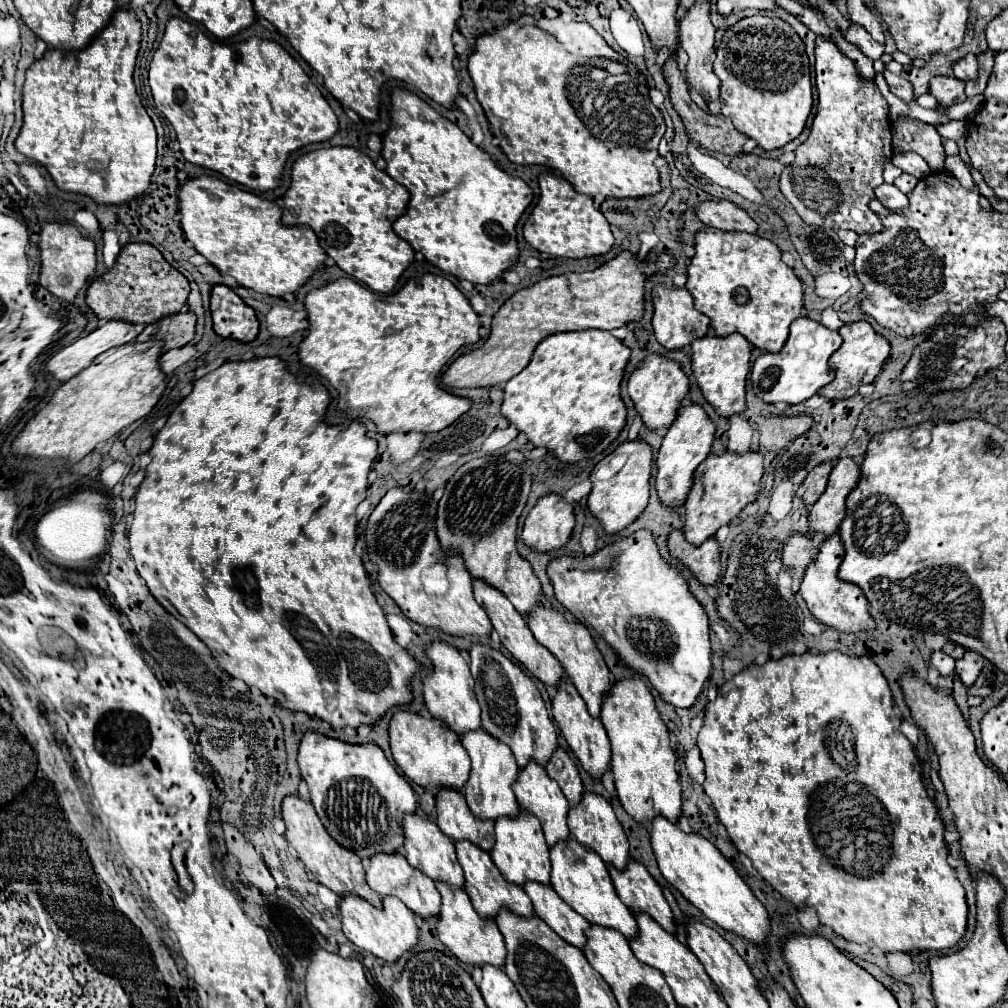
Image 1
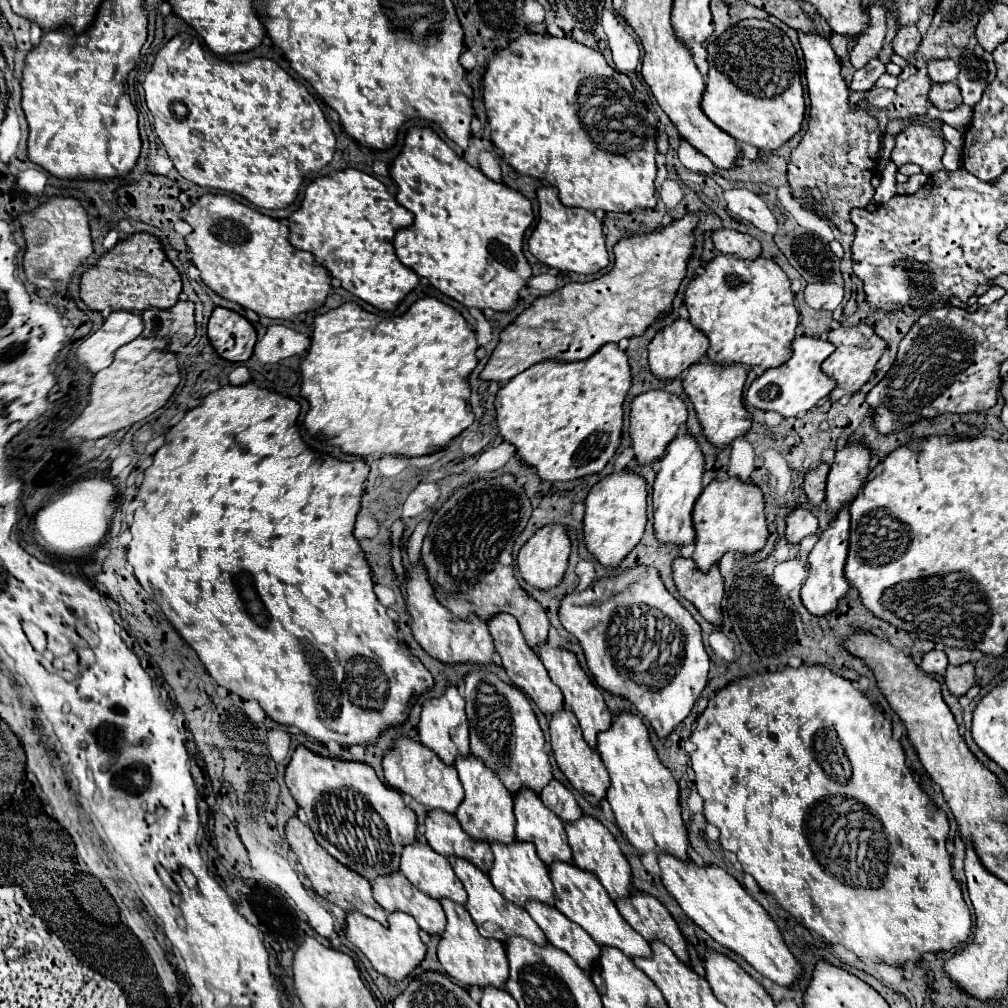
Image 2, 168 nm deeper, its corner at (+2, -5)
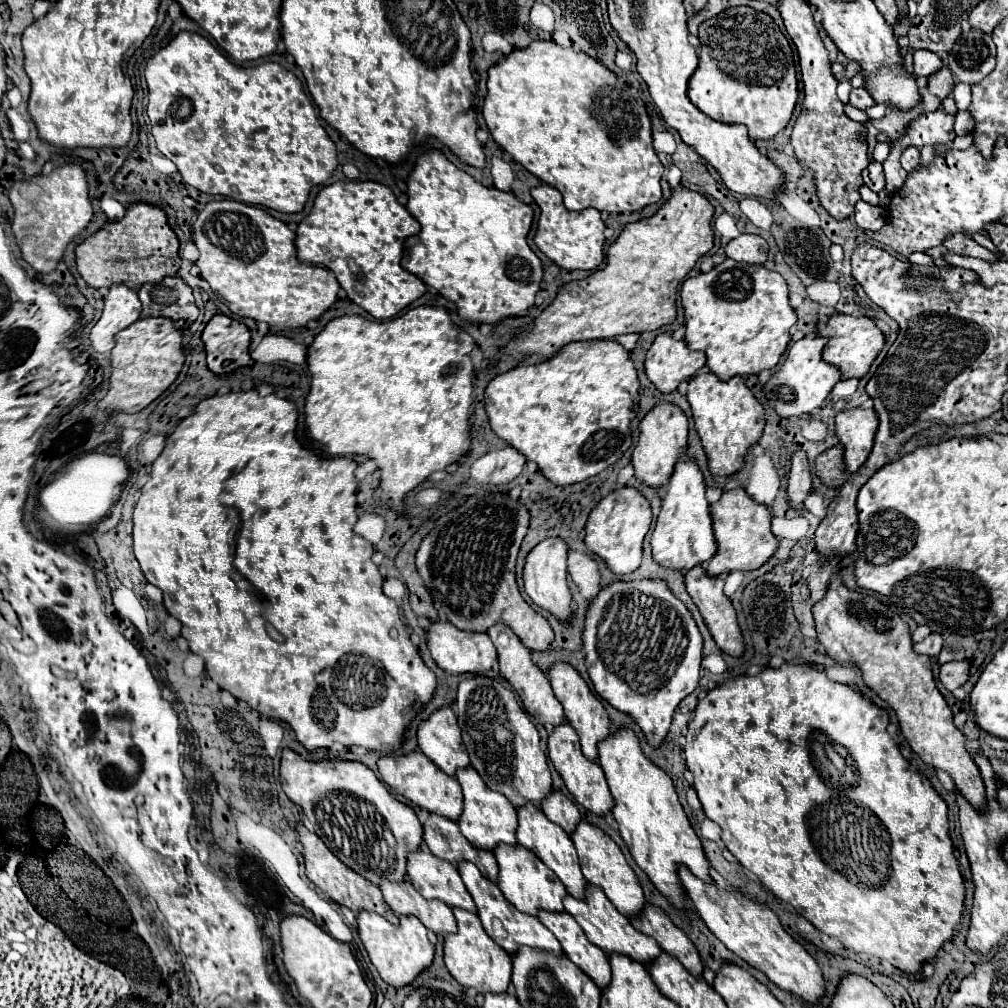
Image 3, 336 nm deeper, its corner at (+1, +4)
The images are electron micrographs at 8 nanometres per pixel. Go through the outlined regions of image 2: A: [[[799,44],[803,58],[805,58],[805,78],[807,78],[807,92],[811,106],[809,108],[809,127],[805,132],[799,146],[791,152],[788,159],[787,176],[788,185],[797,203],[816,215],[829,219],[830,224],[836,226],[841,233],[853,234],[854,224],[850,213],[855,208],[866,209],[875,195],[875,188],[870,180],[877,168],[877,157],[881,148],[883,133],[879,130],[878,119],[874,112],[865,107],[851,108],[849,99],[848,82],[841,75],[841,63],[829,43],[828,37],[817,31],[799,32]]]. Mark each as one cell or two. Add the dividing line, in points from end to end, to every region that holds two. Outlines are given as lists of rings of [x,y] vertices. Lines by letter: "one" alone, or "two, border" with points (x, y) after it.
A: one

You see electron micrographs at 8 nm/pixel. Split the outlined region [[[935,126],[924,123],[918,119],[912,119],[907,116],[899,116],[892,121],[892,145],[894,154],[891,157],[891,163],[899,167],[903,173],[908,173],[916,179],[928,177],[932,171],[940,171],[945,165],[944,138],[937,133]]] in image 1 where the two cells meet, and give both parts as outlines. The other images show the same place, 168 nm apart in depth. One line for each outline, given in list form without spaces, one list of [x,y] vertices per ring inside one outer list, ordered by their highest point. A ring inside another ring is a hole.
[[[899,116],[892,121],[892,145],[894,152],[918,153],[929,164],[932,171],[940,171],[945,165],[944,138],[935,126],[918,119]]]
[[[897,151],[891,157],[891,163],[899,167],[903,173],[908,173],[916,179],[924,179],[932,173],[929,164],[918,153],[912,151]]]

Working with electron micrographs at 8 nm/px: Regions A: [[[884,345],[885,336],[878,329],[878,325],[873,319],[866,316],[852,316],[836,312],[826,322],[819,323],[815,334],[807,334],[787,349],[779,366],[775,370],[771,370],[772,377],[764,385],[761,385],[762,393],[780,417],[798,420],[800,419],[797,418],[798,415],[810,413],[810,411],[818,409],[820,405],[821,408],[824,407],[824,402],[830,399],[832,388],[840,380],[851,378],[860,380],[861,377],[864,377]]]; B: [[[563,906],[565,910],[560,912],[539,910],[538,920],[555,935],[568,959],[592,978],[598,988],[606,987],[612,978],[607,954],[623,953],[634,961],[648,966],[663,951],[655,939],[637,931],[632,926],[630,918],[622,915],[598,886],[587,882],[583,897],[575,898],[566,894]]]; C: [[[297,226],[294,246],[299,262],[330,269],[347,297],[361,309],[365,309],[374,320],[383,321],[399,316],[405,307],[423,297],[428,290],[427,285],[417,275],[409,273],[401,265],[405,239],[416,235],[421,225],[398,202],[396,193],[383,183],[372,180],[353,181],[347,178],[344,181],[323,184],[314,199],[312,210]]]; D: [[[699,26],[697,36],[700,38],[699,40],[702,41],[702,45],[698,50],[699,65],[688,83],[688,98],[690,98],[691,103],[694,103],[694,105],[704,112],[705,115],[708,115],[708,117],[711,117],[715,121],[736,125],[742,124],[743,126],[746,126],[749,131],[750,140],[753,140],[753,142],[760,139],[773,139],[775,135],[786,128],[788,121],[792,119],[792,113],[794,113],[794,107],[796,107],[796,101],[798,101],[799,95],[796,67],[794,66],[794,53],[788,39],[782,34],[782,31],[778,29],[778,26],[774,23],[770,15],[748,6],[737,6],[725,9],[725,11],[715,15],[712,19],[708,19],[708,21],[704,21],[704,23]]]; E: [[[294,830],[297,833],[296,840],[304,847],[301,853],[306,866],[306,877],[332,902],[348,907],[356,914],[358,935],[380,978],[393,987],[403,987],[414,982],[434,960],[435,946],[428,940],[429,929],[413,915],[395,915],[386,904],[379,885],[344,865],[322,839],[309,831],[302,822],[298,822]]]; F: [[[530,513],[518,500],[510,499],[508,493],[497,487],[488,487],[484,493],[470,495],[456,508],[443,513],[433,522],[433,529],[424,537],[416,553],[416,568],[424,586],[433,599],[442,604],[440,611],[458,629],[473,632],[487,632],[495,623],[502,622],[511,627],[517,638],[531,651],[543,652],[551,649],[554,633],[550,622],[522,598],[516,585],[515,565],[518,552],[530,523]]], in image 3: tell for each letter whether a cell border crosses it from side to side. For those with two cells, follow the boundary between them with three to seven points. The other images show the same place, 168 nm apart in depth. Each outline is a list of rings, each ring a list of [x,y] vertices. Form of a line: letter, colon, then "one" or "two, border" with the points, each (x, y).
A: two, border (816, 334), (826, 338), (826, 343), (822, 349), (822, 358), (839, 371), (841, 379)
B: two, border (565, 909), (583, 930), (585, 936), (593, 944), (599, 946), (606, 954)
C: one
D: one
E: two, border (356, 914), (362, 909), (370, 910), (381, 914), (393, 923), (398, 921), (399, 916)
F: one

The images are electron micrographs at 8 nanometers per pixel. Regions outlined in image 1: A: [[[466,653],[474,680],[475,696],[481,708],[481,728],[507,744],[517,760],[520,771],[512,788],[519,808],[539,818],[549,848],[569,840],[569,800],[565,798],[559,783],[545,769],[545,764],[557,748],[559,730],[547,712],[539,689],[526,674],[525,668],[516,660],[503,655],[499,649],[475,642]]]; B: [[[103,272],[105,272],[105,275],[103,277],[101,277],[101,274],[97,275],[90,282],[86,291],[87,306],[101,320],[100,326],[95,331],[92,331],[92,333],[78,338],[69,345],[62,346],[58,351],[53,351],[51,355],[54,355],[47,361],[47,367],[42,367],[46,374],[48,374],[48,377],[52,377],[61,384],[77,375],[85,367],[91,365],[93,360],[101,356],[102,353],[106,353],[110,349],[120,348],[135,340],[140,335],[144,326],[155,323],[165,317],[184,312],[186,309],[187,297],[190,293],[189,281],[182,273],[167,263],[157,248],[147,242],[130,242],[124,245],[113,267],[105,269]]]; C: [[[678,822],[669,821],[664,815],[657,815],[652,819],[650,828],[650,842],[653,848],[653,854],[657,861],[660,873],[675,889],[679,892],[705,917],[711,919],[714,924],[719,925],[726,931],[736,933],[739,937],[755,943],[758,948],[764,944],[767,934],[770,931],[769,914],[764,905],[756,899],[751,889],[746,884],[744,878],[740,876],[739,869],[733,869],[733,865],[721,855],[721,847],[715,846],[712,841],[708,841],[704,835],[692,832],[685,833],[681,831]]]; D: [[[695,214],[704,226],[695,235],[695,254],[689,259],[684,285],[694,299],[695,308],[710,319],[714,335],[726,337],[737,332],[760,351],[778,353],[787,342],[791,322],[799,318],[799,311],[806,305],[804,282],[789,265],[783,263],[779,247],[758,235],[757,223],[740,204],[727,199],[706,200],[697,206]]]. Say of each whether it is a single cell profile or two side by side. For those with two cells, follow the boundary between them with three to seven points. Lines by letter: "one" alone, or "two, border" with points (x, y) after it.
A: two, border (544, 766), (532, 758), (520, 769)
B: two, border (101, 321), (104, 319), (125, 320), (142, 327)
C: one
D: two, border (704, 225), (708, 224), (722, 230), (756, 232)

